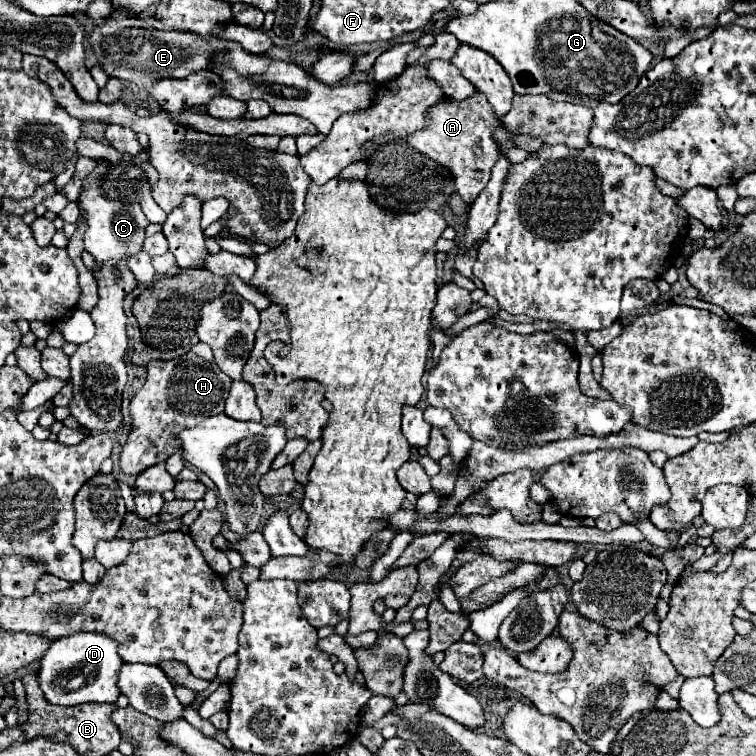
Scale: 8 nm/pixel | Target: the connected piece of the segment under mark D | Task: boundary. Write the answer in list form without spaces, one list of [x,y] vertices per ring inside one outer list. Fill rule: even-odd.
[[[88,632],[72,634],[68,638],[52,642],[50,648],[44,652],[38,670],[38,684],[48,704],[56,706],[78,706],[84,702],[114,704],[120,696],[120,690],[116,686],[116,670],[120,662],[122,658],[116,654],[116,642],[112,642],[112,638],[108,638],[106,634],[88,634]],[[78,674],[84,674],[86,682],[82,688],[70,690],[68,682]]]

